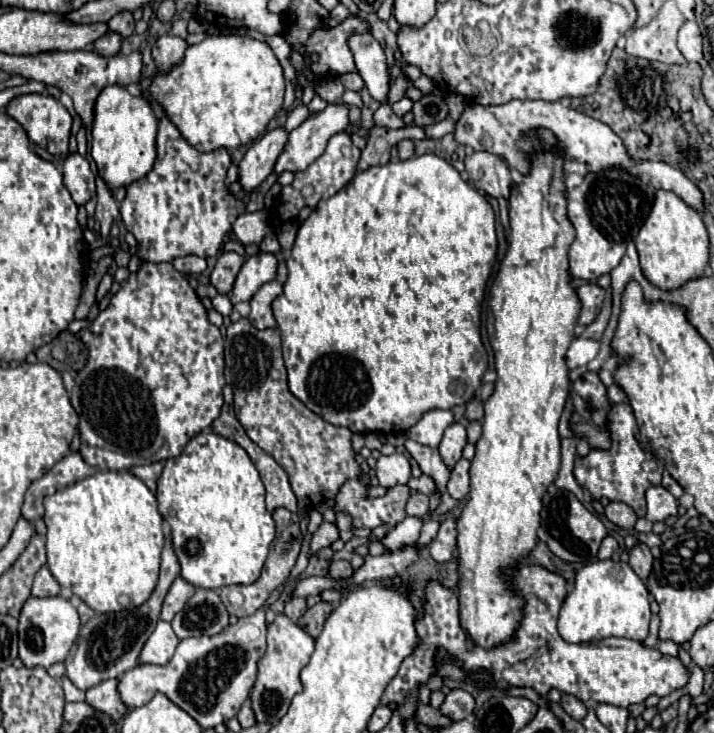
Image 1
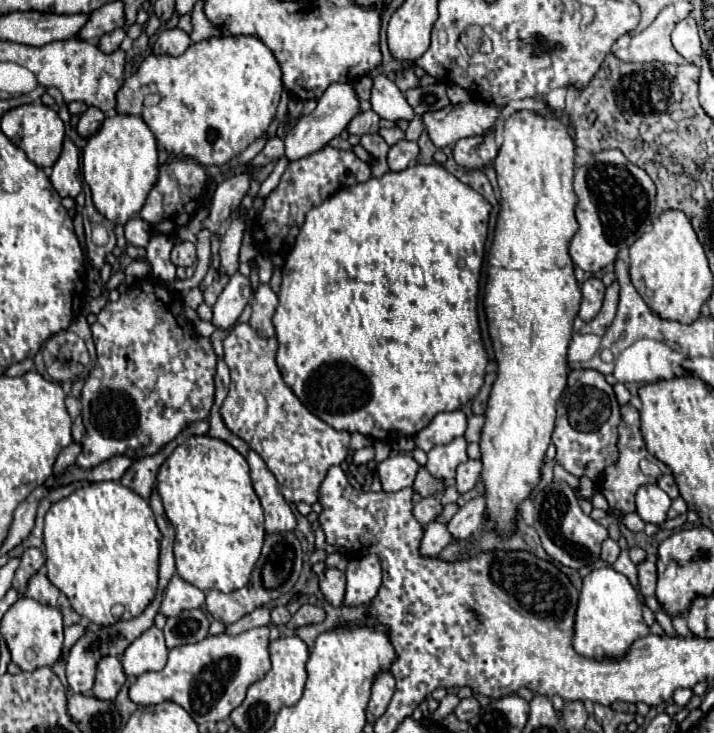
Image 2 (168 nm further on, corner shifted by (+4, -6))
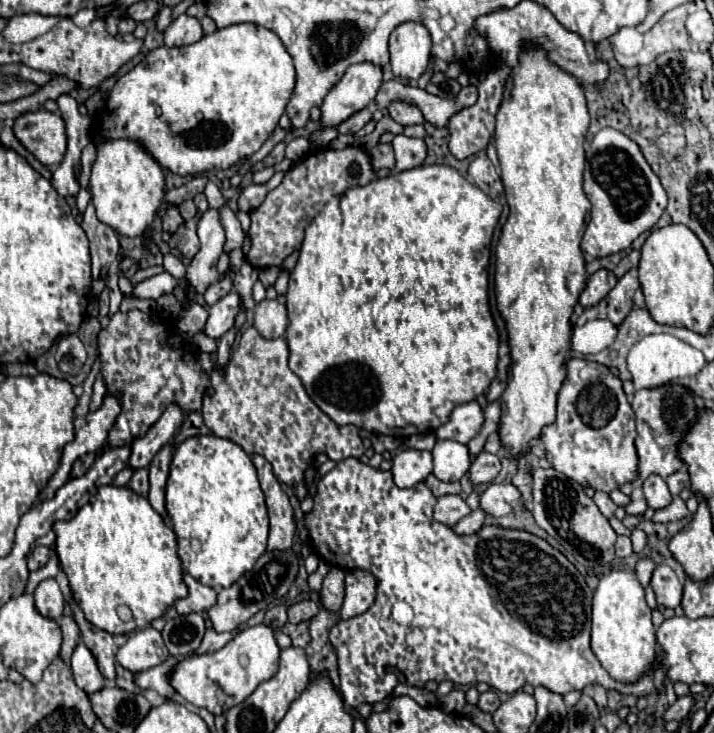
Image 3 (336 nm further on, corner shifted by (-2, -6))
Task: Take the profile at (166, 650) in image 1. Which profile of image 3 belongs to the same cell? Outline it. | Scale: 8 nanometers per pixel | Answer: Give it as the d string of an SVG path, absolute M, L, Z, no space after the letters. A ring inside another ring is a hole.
M147 626L143 630L131 632L127 642L117 650L115 658L129 672L143 672L155 664L161 664L167 660L167 656L169 652L163 644L161 634L153 626Z

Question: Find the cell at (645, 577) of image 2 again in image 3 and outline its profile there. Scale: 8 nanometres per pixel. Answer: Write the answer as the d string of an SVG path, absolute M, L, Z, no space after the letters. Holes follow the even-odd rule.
M661 564L655 568L653 578L651 578L651 588L657 594L657 604L665 608L675 608L681 604L681 594L683 594L683 584L677 580L675 572Z

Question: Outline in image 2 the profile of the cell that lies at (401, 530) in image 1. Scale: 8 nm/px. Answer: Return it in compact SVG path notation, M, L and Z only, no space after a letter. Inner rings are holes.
M377 554L349 560L345 574L347 574L345 592L347 606L365 604L377 596L377 590L381 586L381 560Z

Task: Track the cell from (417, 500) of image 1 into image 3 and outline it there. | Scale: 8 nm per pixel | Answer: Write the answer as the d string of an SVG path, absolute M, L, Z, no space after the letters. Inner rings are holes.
M443 496L437 500L437 504L433 508L433 518L441 524L455 526L469 512L471 512L471 508L465 504L465 500L461 496Z

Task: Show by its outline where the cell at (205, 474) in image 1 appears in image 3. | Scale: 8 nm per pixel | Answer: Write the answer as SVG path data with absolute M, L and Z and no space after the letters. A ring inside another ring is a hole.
M213 434L193 436L175 448L165 488L165 508L177 534L183 570L201 584L207 584L211 588L229 588L247 570L251 570L255 560L266 552L269 520L255 466L251 462L251 456L239 444L227 438L217 438Z

